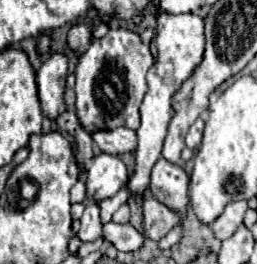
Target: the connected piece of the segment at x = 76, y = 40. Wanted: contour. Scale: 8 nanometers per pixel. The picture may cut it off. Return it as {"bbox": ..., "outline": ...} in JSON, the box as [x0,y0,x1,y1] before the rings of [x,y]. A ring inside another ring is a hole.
{"bbox":[68,24,92,54],"outline":[[[86,24],[72,26],[70,32],[68,32],[68,46],[70,46],[72,50],[76,50],[78,54],[82,54],[82,52],[88,48],[90,40],[92,40],[92,30],[90,30],[90,26],[86,26]]]}

